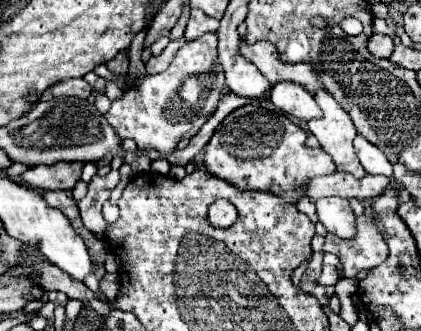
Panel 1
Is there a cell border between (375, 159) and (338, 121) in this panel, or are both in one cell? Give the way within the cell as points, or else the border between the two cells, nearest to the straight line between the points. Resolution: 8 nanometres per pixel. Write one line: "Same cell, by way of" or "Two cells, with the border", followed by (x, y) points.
Two cells, with the border (358, 135), (353, 142), (354, 149), (368, 175)

